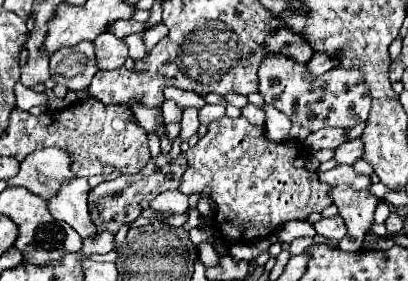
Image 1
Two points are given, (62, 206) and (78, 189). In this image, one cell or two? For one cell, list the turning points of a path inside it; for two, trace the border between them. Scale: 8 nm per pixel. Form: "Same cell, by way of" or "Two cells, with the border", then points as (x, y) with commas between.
Same cell, by way of (67, 196)

